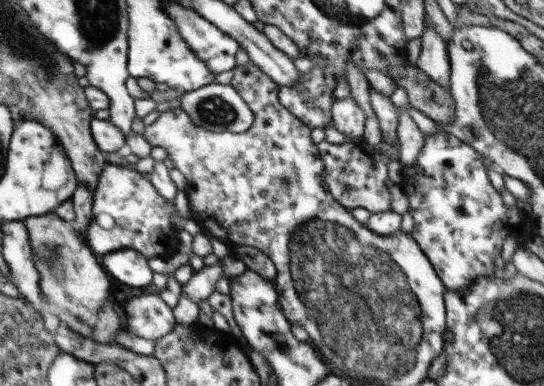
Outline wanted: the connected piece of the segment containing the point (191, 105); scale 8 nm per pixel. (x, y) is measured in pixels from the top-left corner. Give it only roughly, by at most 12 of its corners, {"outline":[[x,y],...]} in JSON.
{"outline":[[232,84],[185,92],[180,108],[208,131],[244,133],[253,111]]}

